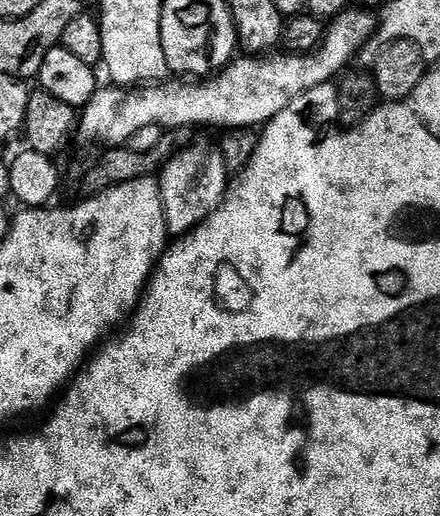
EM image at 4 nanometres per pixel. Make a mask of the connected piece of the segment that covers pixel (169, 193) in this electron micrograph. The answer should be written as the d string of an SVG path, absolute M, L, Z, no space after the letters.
M192 144L181 147L159 173L160 197L166 214L168 231L183 234L197 228L224 200L230 183L230 173L219 147L212 144Z

